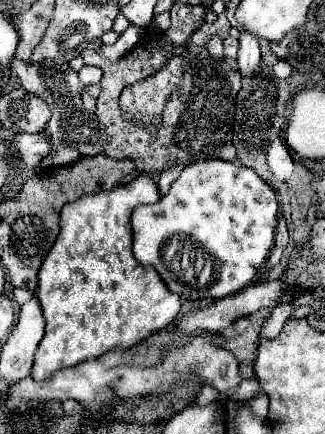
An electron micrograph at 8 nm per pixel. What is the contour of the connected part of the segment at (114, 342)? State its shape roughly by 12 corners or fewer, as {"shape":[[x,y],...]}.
{"shape":[[140,175],[62,209],[38,271],[34,381],[180,313],[132,255]]}

